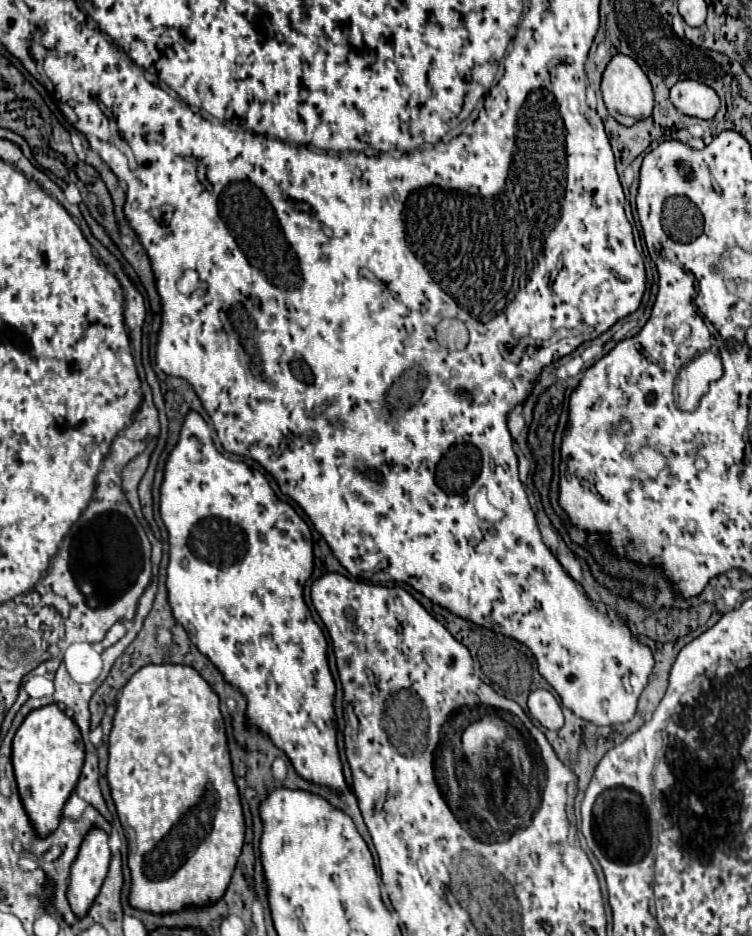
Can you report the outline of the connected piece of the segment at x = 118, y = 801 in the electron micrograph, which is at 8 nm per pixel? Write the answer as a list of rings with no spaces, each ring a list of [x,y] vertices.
[[[146,665],[140,671],[132,675],[132,679],[126,683],[126,687],[120,691],[118,703],[116,703],[116,715],[114,715],[114,727],[110,731],[110,757],[108,757],[108,783],[112,789],[112,799],[118,811],[118,819],[122,823],[126,841],[128,841],[128,869],[132,877],[128,905],[138,911],[148,911],[156,915],[168,915],[178,913],[186,907],[206,907],[214,905],[222,899],[226,893],[226,887],[230,883],[232,871],[236,867],[236,861],[240,857],[242,845],[244,845],[244,815],[240,805],[240,795],[234,783],[232,765],[230,765],[230,753],[226,745],[224,735],[224,719],[218,709],[218,697],[210,689],[210,685],[192,669],[186,665]]]

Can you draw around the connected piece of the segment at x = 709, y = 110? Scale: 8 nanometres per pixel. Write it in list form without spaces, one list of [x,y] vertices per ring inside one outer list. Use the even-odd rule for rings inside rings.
[[[692,79],[678,81],[670,89],[670,101],[680,113],[698,119],[712,119],[720,107],[716,91]]]

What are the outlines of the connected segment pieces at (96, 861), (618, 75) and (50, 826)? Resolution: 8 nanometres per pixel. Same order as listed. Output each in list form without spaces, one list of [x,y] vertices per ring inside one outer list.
[[[92,829],[86,835],[86,839],[80,847],[80,853],[72,865],[70,885],[66,891],[72,913],[78,919],[86,917],[86,911],[90,911],[90,907],[104,883],[108,865],[110,865],[108,835],[100,829]]]
[[[616,55],[608,63],[608,67],[604,71],[604,77],[602,77],[602,97],[604,97],[608,113],[618,123],[622,123],[626,127],[634,125],[638,119],[646,119],[646,117],[652,115],[654,97],[652,97],[650,81],[644,75],[644,71],[638,67],[638,63],[628,55]]]
[[[58,705],[34,709],[12,739],[12,765],[22,805],[36,835],[50,835],[60,823],[62,807],[74,791],[84,765],[84,743],[76,723]]]

